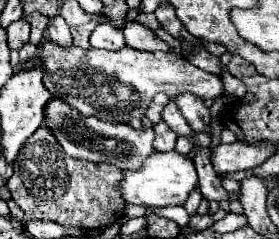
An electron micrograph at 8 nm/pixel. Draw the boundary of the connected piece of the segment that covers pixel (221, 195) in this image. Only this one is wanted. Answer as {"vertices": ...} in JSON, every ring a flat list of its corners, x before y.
{"vertices":[[195,147,195,167,197,167,197,173,199,173,199,191,203,193,203,197,207,201,227,201,229,203,229,209,231,213,235,215,243,215,243,207,239,203,239,199,231,199,229,193,221,187,221,181,211,165,211,151,205,149,205,147]]}

